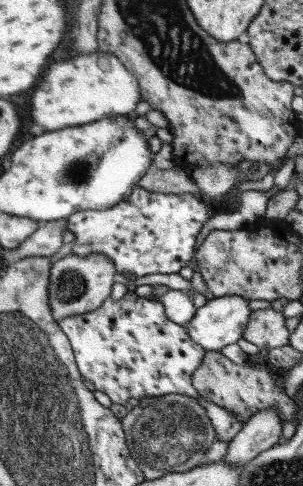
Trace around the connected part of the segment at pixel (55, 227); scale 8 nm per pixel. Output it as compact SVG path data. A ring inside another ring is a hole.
M68 220L43 222L24 242L16 247L18 258L26 256L44 256L55 254L64 243L64 230L68 230Z

